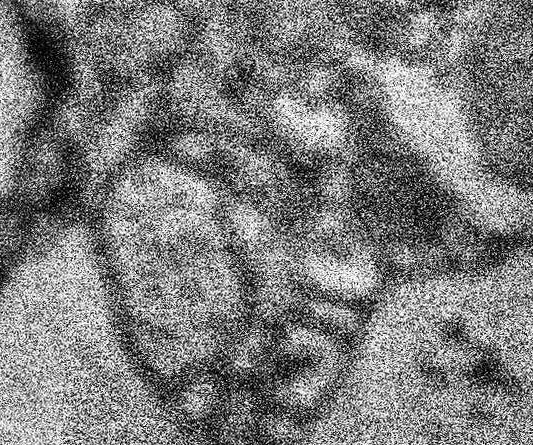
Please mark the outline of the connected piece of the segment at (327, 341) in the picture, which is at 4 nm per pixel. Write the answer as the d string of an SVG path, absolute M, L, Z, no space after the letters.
M303 324L290 326L281 335L280 346L274 349L276 374L272 377L272 397L276 401L273 402L289 411L312 411L323 405L328 394L336 388L342 372L341 342L318 325Z

